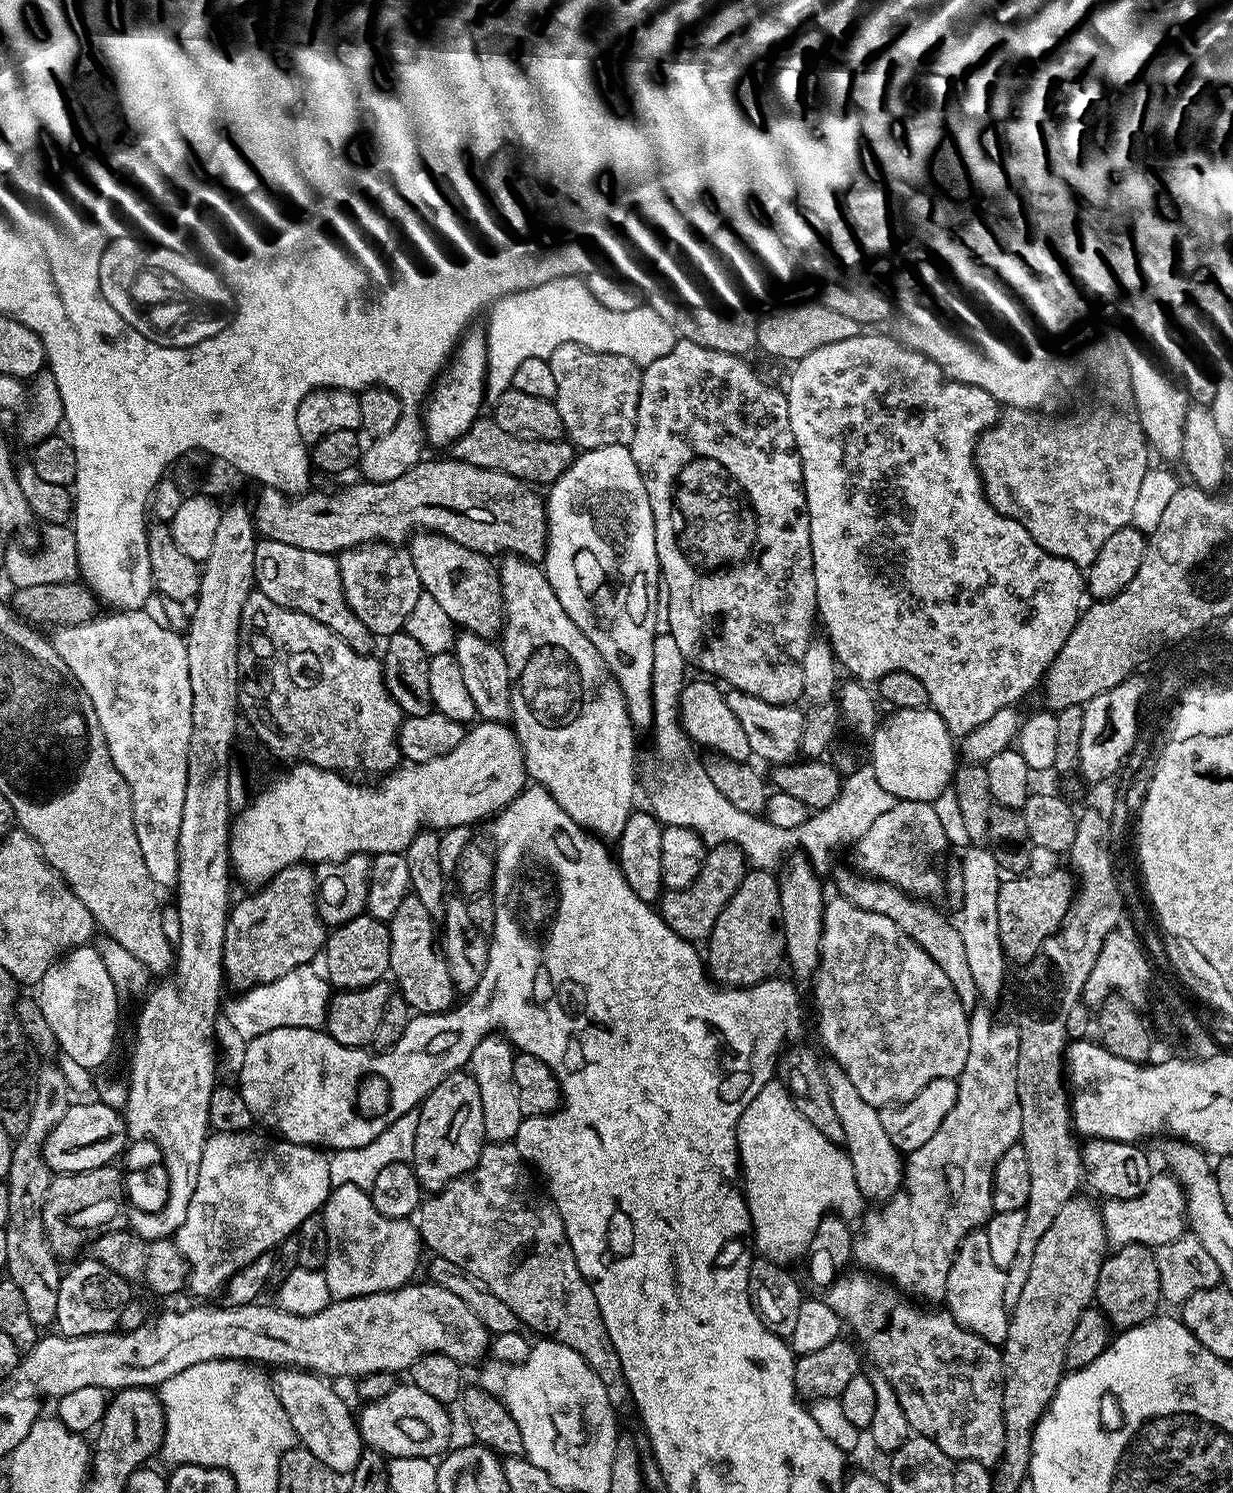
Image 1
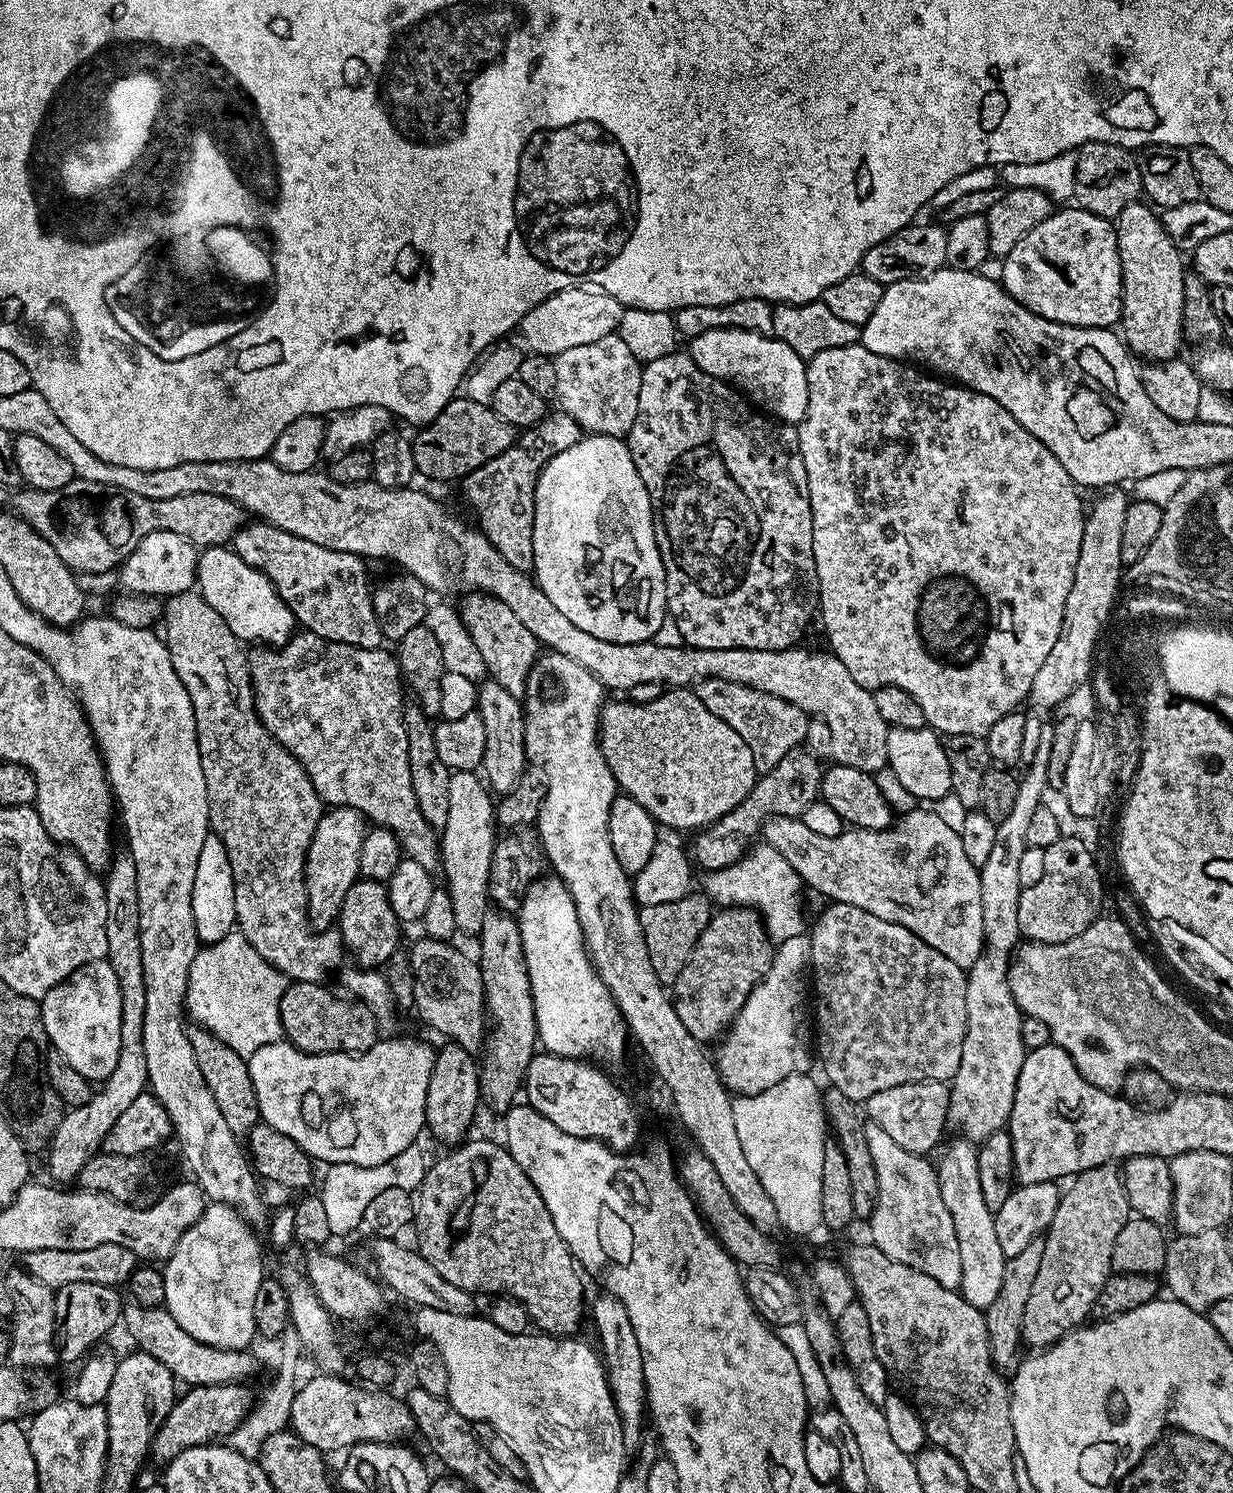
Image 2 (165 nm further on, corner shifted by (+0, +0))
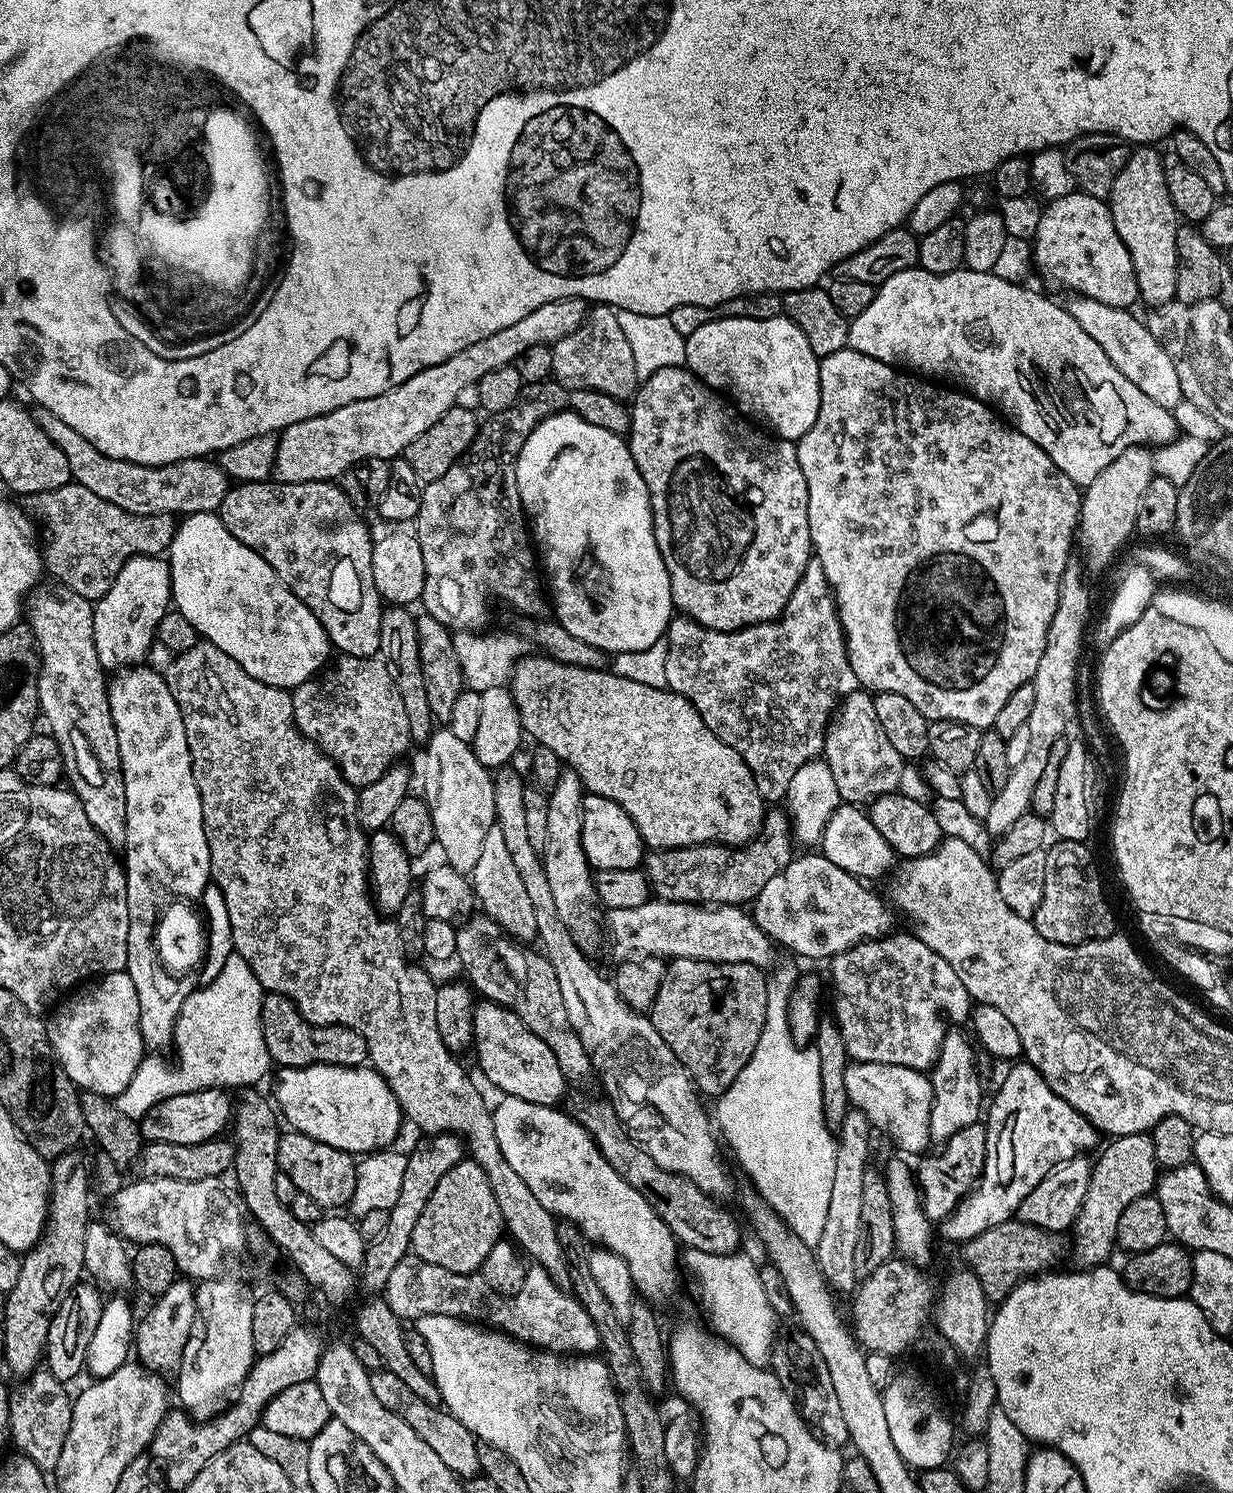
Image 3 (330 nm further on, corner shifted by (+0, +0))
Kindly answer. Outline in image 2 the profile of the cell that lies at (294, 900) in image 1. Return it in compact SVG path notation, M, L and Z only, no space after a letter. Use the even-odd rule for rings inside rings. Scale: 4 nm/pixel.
M329 807L321 815L318 826L310 838L308 857L304 863L304 885L309 905L315 908L314 920L317 925L331 925L328 923L331 920L333 923L339 917L346 890L350 890L350 886L360 876L359 855L365 833L366 821L358 810Z

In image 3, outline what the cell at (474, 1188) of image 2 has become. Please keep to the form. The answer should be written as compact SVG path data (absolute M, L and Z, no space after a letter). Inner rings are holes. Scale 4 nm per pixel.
M463 1158L434 1186L426 1208L414 1226L411 1251L434 1266L446 1266L455 1272L479 1273L490 1246L502 1239L504 1219L494 1202L494 1190L475 1160Z

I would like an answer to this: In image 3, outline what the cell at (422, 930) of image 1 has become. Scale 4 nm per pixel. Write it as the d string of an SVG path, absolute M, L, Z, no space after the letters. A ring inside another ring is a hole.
M481 999L474 1010L474 1053L476 1060L480 1063L480 1068L484 1071L484 1076L497 1088L498 1091L504 1092L505 1097L513 1096L526 1102L535 1104L547 1104L549 1106L559 1105L560 1099L564 1096L564 1091L570 1088L568 1079L564 1077L562 1066L558 1066L558 1058L554 1058L554 1050L538 1038L525 1026L510 1009L503 1008L501 1004L496 1004L493 1000Z

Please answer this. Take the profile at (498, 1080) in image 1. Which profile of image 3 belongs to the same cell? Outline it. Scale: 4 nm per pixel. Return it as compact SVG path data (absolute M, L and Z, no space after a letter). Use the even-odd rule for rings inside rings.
M493 826L482 842L482 854L478 854L478 866L470 874L470 883L475 896L482 907L483 915L489 916L502 931L508 933L517 942L532 942L537 939L534 922L534 906L519 876L514 862L510 859L510 849L502 838L502 830Z

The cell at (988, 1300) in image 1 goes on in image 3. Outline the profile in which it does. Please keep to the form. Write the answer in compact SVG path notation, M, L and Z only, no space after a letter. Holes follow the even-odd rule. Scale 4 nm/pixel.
M949 1029L928 1077L932 1086L930 1138L939 1146L959 1130L977 1123L984 1110L982 1086L974 1064L974 1050L959 1029Z

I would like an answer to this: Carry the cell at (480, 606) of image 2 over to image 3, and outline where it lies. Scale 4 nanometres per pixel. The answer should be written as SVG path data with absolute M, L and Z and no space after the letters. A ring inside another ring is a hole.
M529 654L521 657L513 666L510 687L525 733L529 737L533 736L539 747L554 750L554 754L558 754L560 761L578 774L580 783L591 795L610 798L614 802L618 802L618 806L622 806L622 810L626 810L626 814L630 814L634 826L638 826L638 834L649 849L685 848L695 844L743 846L760 833L760 827L764 825L766 815L766 801L758 794L758 786L754 782L752 772L738 754L738 750L726 746L726 742L722 742L722 738L718 738L718 734L714 734L714 730L710 730L710 726L706 726L706 722L702 722L696 707L677 692L673 692L667 687L655 688L642 685L640 682L631 681L630 678L619 677L613 670L563 664L553 660L547 654Z

